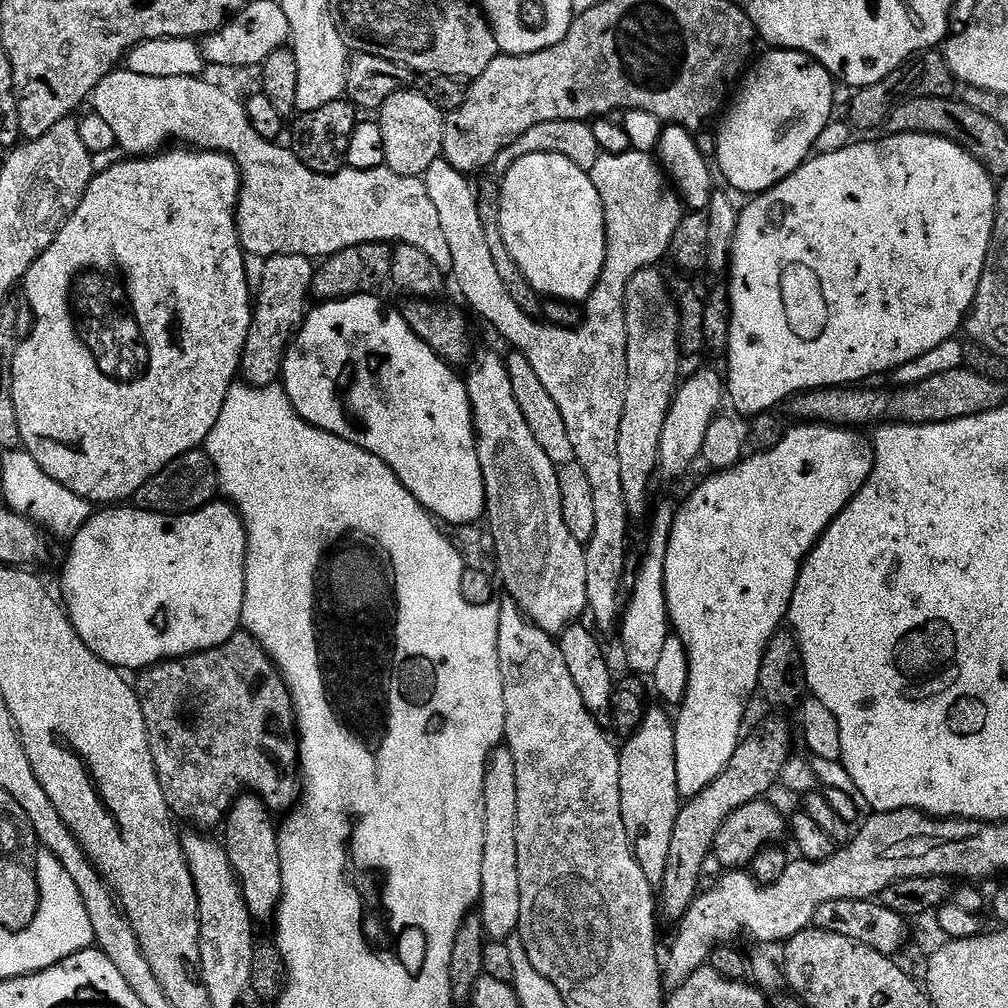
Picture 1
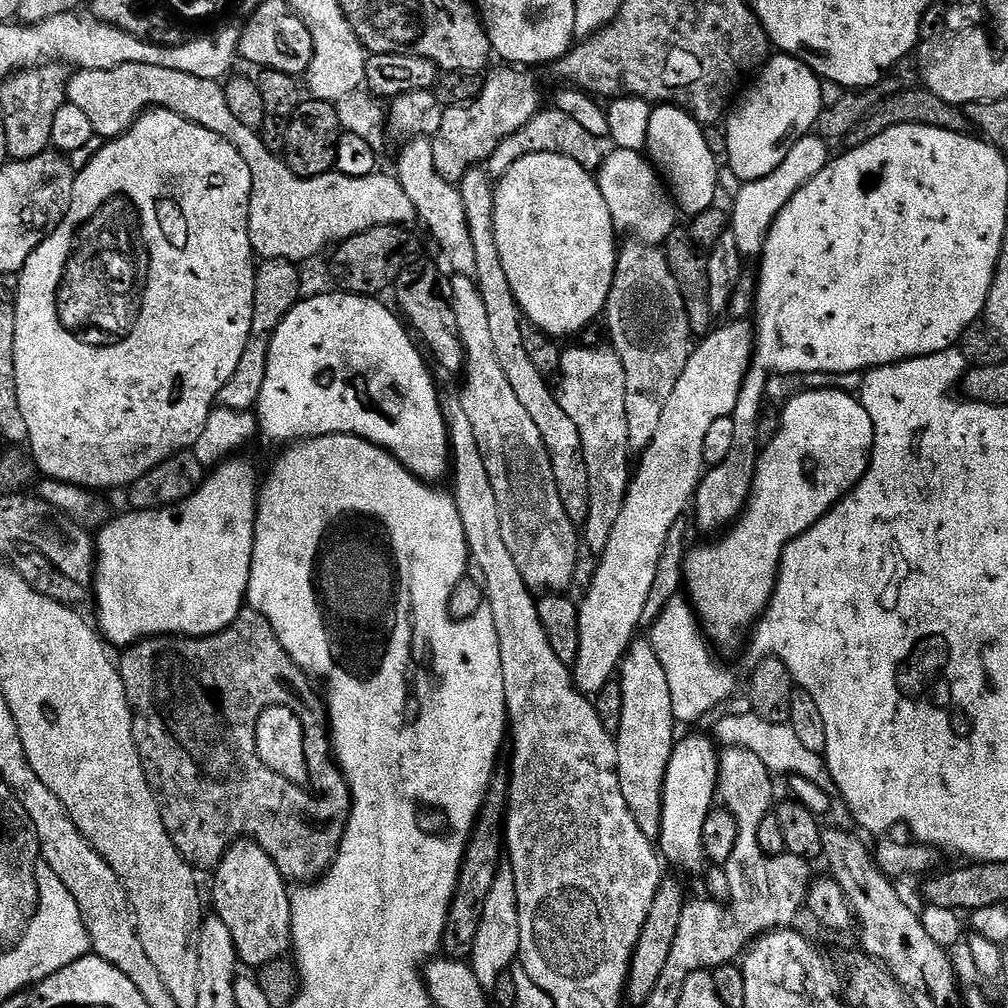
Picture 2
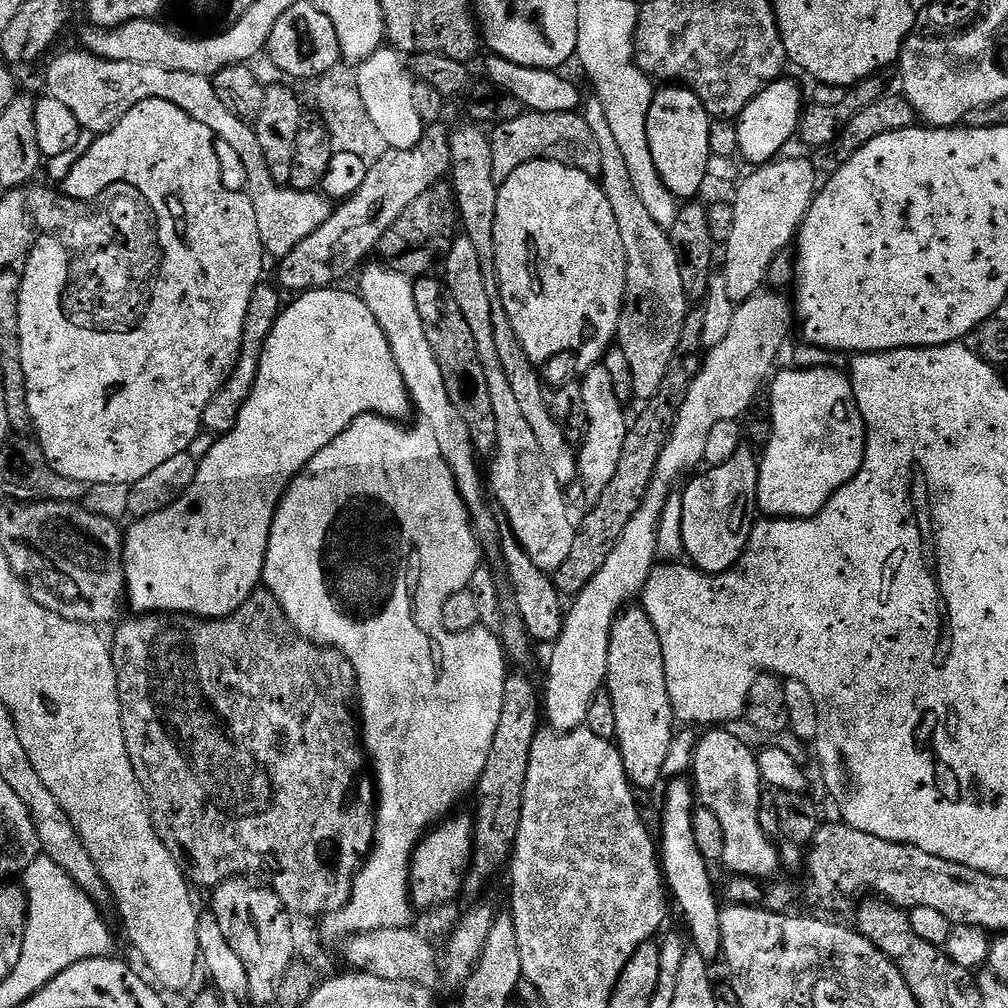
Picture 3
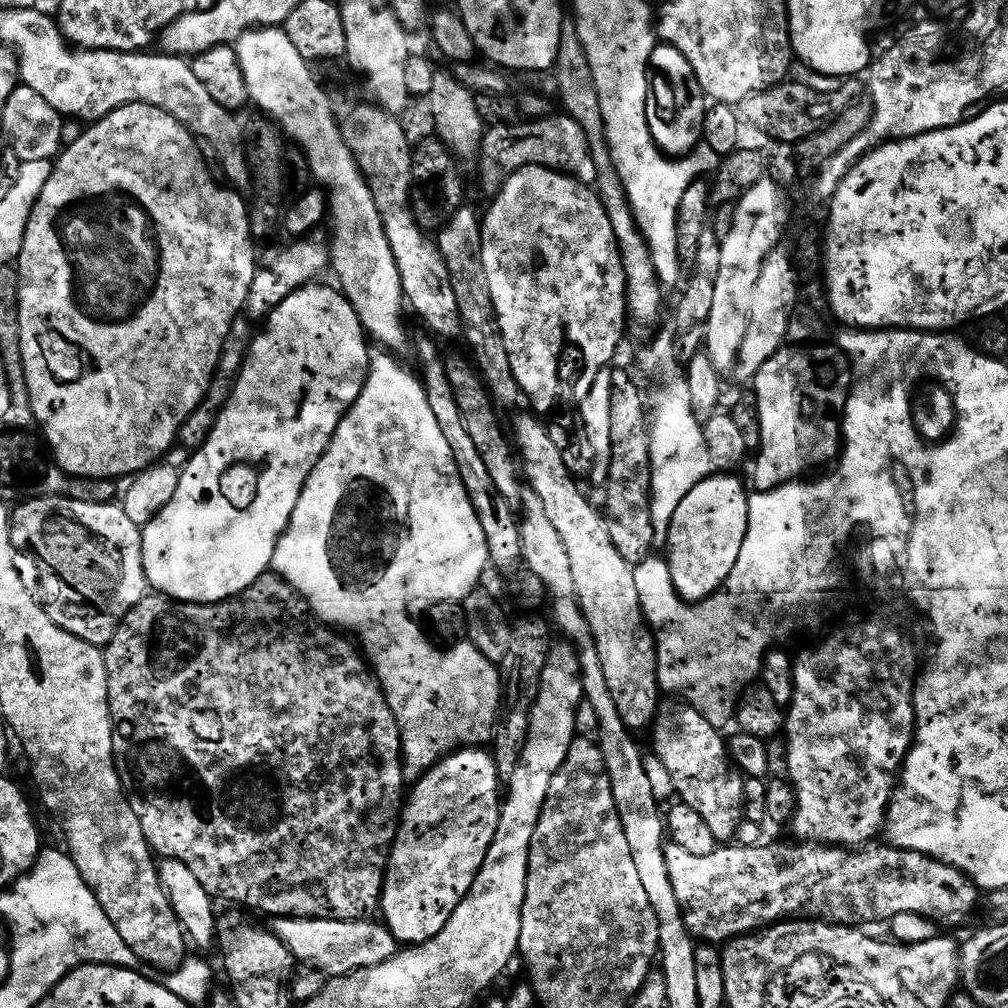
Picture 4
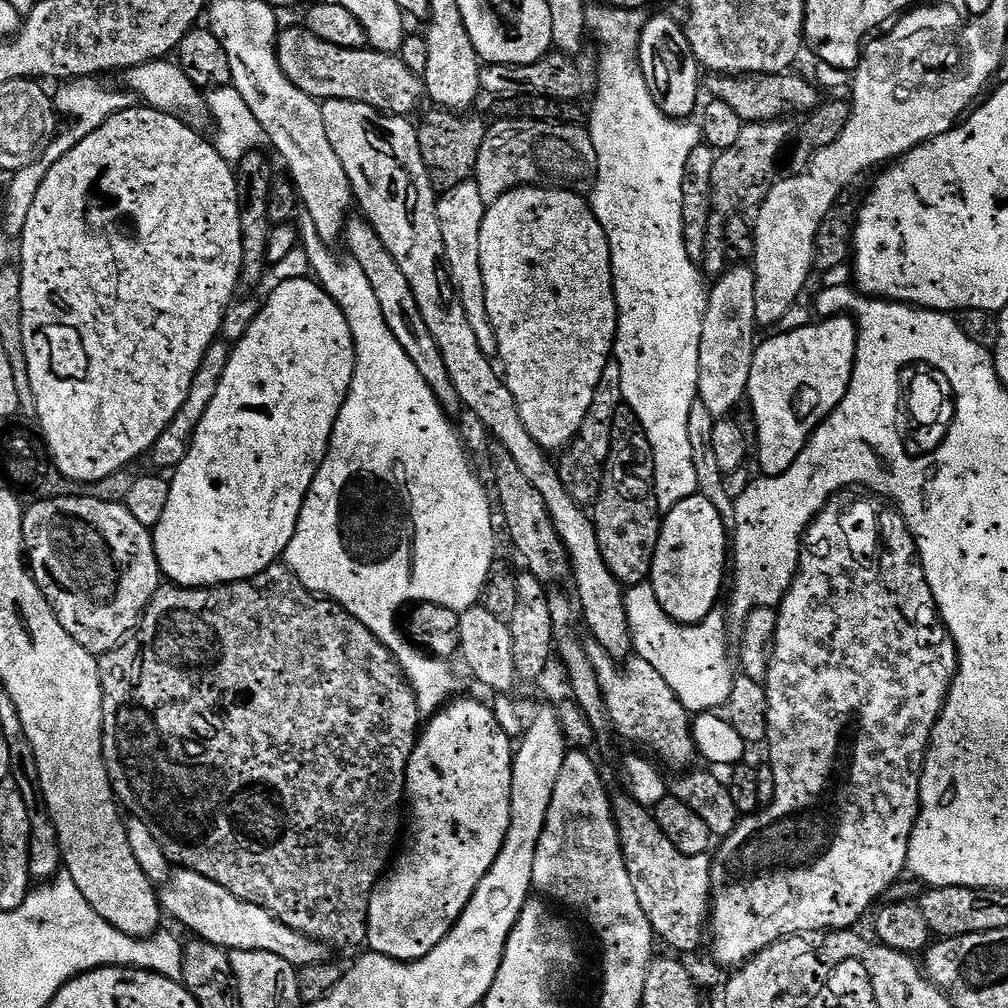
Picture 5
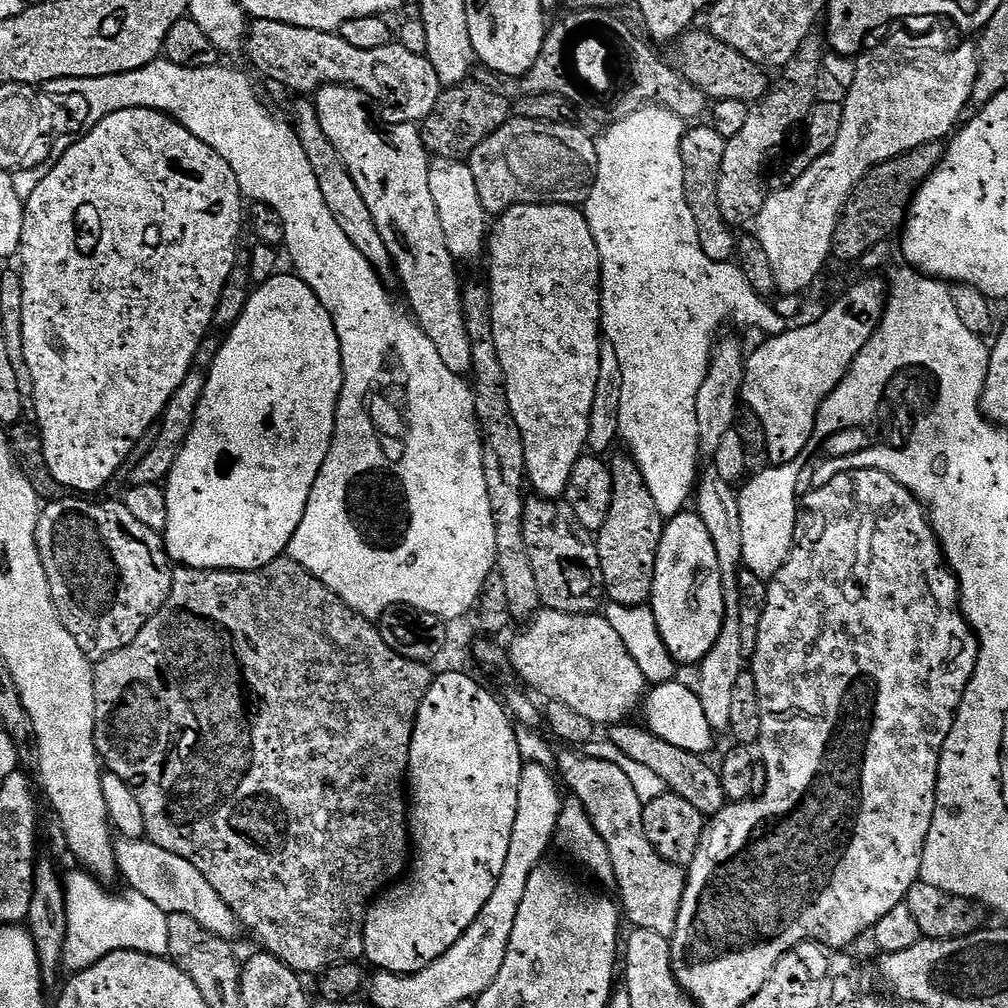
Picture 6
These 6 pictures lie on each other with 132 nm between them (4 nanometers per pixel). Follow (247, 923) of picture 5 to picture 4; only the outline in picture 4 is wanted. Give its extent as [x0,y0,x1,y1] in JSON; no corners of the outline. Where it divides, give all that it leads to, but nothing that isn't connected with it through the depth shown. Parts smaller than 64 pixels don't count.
[271,916,398,978]

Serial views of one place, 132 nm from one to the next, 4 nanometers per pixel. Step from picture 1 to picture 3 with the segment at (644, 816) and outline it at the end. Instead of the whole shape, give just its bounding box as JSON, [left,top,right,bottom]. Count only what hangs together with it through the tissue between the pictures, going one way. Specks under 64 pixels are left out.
[606,607,674,790]

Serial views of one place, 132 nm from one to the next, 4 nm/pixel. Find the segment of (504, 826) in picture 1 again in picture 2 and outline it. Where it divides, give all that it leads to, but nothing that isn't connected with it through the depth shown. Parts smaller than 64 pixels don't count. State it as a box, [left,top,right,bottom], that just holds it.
[470,862,519,990]

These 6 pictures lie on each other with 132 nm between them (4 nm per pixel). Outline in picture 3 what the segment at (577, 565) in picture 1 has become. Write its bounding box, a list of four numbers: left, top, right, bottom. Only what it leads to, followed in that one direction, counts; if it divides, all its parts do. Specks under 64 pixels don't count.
[442,234,577,574]

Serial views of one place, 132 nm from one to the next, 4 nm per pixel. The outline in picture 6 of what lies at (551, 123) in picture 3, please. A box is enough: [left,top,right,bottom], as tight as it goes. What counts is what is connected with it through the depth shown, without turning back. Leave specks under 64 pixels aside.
[470,118,598,214]

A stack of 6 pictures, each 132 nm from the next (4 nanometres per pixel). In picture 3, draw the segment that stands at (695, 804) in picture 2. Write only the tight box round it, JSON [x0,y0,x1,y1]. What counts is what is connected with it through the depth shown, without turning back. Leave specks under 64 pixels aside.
[658,778,724,961]

